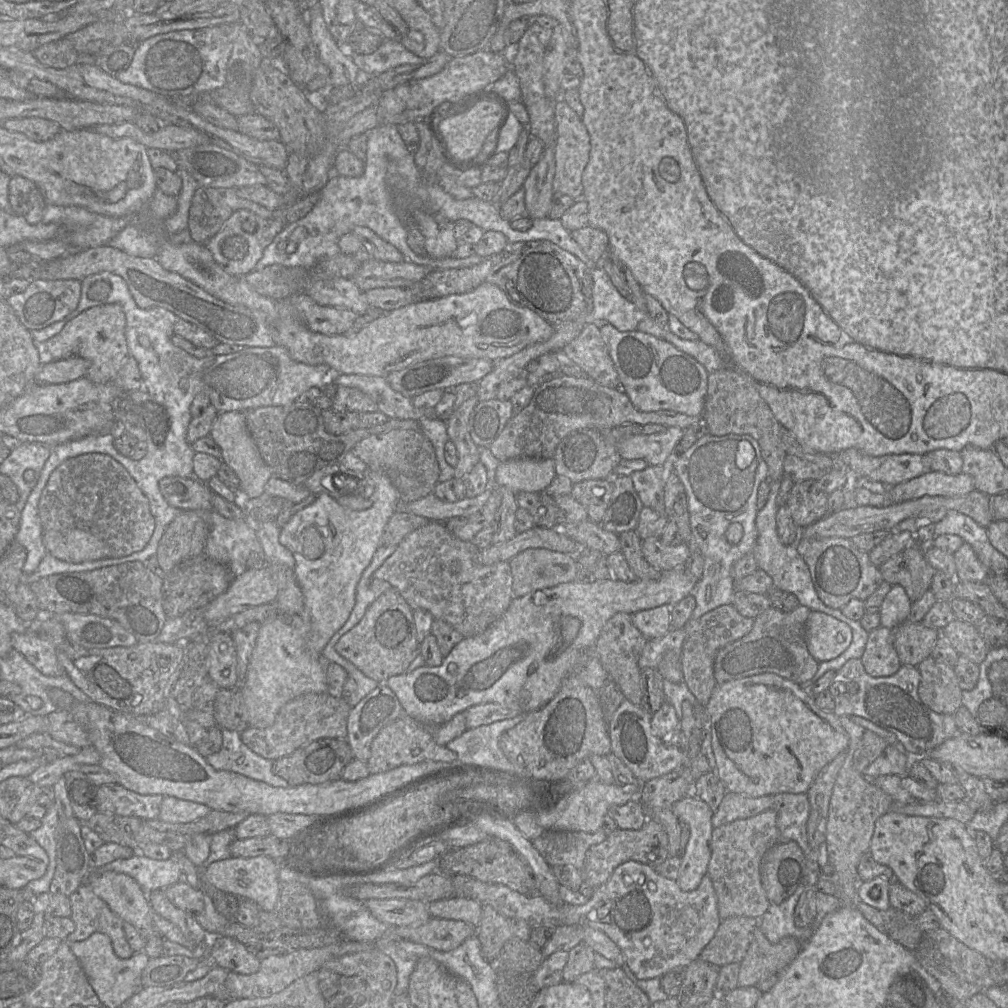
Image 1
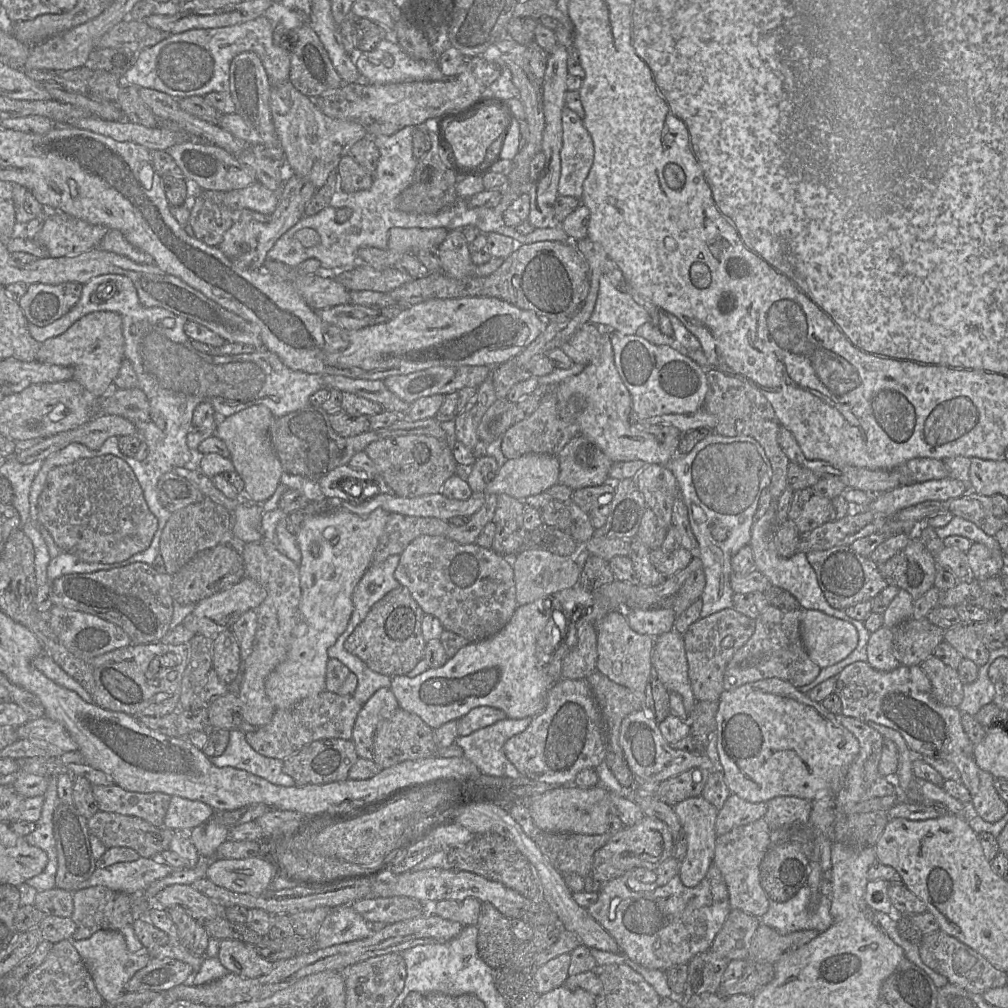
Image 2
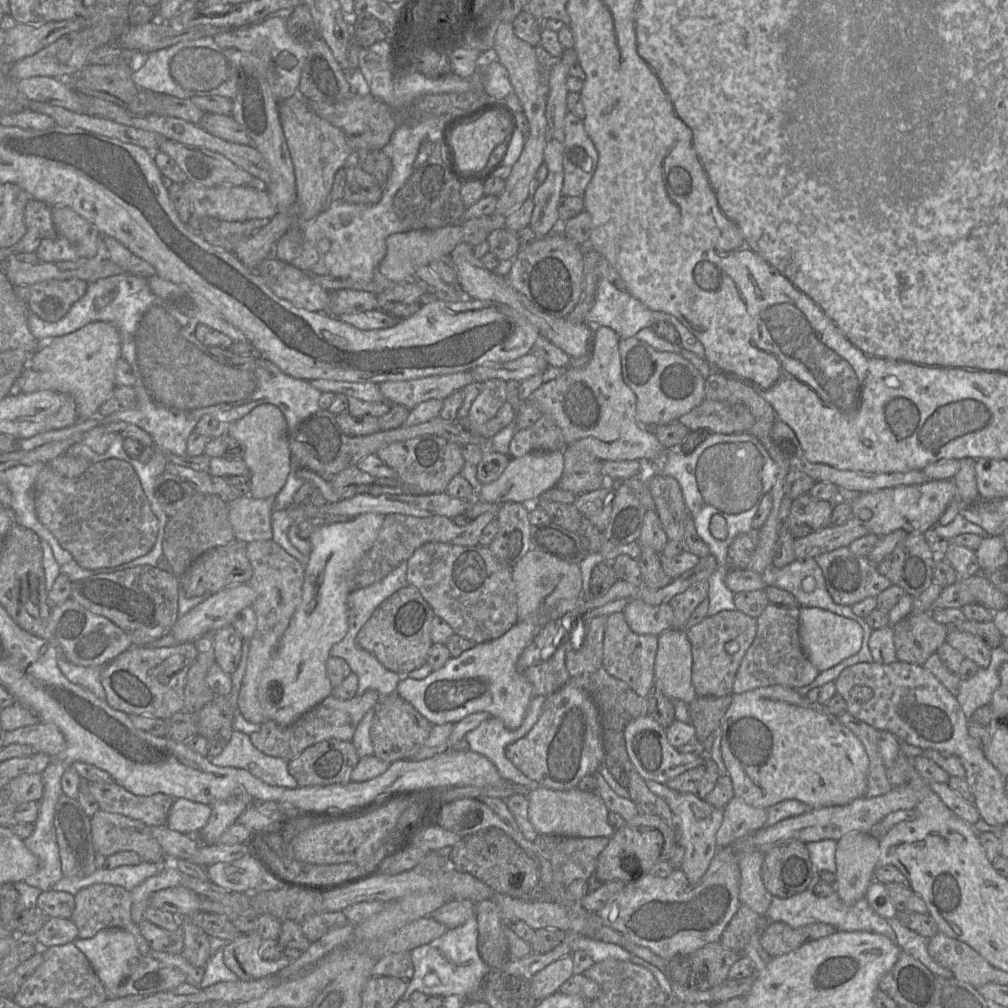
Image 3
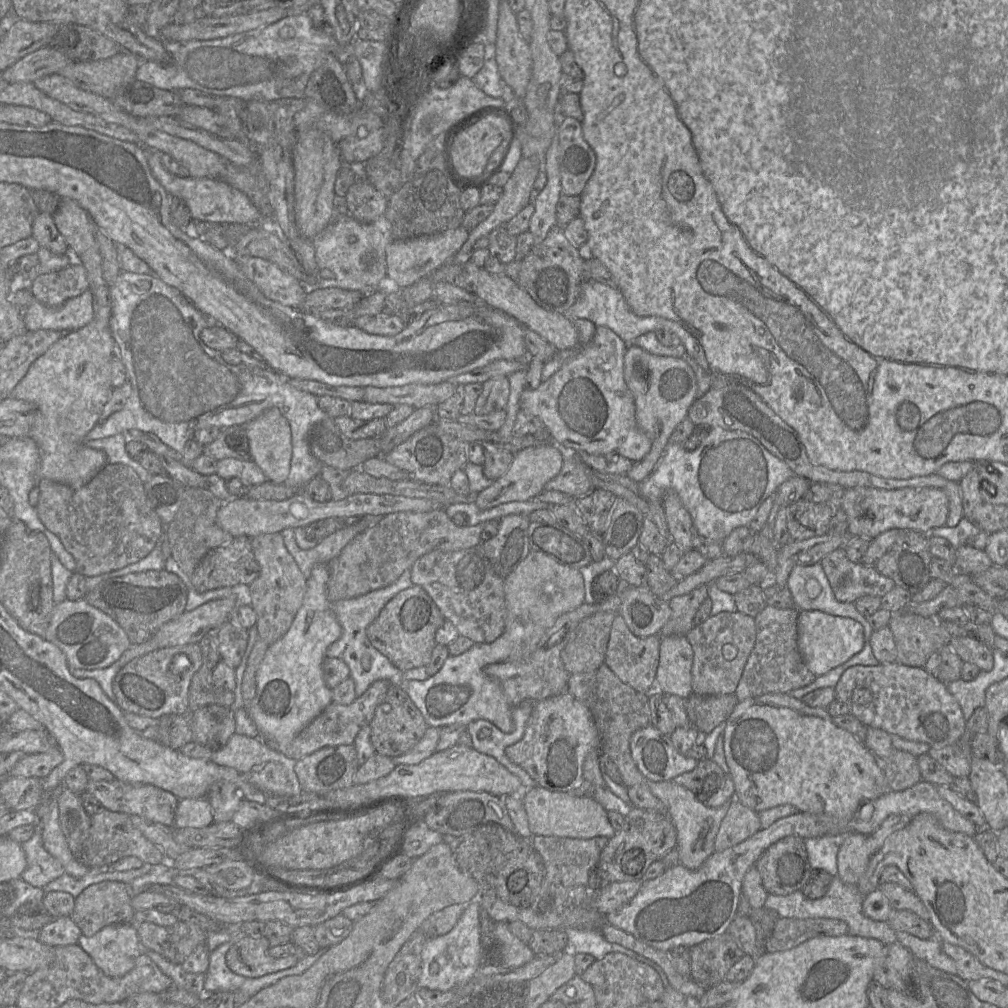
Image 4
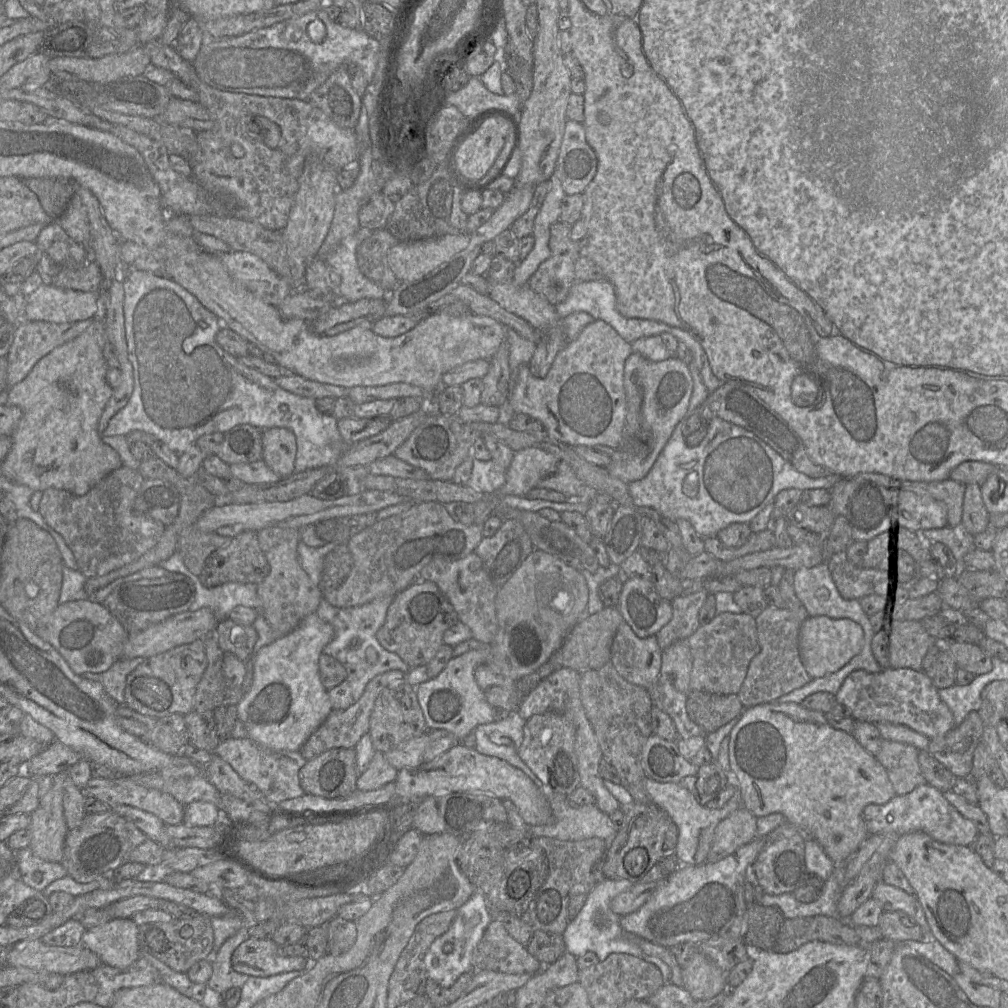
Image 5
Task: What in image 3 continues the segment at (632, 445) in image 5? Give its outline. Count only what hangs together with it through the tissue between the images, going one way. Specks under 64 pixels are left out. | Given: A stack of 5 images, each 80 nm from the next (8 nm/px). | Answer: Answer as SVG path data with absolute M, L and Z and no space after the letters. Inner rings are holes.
M636 337L620 339L622 377L636 396L637 420L645 427L666 425L705 399L705 377L680 354L657 351Z

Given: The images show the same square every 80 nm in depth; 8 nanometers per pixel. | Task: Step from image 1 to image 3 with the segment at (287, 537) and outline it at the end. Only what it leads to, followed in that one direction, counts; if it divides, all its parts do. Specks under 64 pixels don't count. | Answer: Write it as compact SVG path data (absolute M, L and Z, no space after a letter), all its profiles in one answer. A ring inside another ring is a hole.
M362 514L346 522L321 526L309 536L311 551L304 570L302 599L258 685L258 699L267 720L290 725L333 693L326 662L331 647L340 642L348 630L347 572L371 548L385 516Z

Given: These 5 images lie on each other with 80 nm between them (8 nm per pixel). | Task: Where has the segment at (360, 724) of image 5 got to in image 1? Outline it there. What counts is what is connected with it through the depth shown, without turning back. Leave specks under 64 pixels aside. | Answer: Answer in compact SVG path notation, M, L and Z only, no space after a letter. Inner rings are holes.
M328 692L306 693L287 702L269 727L248 727L240 733L241 740L256 754L276 761L290 755L301 746L322 738L346 739L350 710L351 707L344 698L335 698Z

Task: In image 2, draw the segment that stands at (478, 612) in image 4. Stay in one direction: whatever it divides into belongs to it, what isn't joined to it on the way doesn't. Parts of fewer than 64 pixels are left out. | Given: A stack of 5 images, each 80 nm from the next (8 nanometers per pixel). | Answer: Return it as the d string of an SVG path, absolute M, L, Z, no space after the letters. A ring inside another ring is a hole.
M442 536L415 538L399 555L395 579L409 590L424 614L439 619L444 629L469 642L491 637L511 620L518 604L511 559L491 548L459 544Z

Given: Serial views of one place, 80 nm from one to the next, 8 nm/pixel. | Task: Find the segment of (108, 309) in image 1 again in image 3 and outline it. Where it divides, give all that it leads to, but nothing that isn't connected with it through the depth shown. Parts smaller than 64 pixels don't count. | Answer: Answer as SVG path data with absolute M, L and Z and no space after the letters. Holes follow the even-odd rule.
M94 321L72 333L40 343L13 392L29 394L52 390L69 394L75 400L79 420L87 420L97 415L99 407L116 387L116 363L120 357L121 340L117 328L111 323Z

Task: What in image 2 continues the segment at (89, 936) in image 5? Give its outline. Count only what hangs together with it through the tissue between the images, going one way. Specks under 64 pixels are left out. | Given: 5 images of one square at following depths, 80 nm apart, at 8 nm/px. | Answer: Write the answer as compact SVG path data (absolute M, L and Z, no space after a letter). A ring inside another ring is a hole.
M99 930L88 939L73 940L73 945L86 964L106 1005L115 1003L120 998L125 992L126 983L144 968L151 958L148 950L138 953L129 951L124 935L116 930Z

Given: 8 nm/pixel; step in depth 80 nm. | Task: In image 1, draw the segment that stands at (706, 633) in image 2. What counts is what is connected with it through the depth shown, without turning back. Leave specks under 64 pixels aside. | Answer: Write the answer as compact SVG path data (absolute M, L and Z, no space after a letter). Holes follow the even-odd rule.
M732 604L719 606L698 619L690 619L685 625L682 646L682 671L684 682L702 706L706 706L717 685L714 676L714 660L717 652L746 634L754 625L754 619L741 615Z

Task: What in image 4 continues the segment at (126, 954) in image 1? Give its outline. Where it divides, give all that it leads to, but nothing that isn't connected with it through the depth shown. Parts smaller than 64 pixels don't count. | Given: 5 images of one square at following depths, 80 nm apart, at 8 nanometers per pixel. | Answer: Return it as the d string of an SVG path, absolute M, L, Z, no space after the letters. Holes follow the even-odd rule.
M103 881L84 889L76 898L70 915L82 935L91 937L103 927L115 923L132 923L135 910L131 906L129 885Z

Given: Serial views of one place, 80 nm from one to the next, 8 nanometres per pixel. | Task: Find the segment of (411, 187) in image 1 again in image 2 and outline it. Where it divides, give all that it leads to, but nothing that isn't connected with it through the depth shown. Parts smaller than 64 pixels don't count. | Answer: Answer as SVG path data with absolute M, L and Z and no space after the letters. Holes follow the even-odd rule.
M432 120L417 126L404 127L390 136L377 136L373 138L380 157L376 171L373 174L373 184L370 189L353 193L337 190L327 207L311 216L303 216L299 222L284 233L267 253L267 261L278 261L291 267L299 266L304 261L314 258L320 261L321 271L337 273L343 269L351 269L358 264L358 250L365 247L387 249L388 232L392 228L407 229L433 229L446 228L447 230L462 229L465 226L475 226L481 234L498 233L508 236L518 244L532 244L539 241L571 242L570 237L561 227L555 224L548 228L535 228L527 235L519 234L513 227L505 224L502 214L496 208L469 207L468 201L458 198L451 206L436 214L406 213L396 206L396 198L411 183L417 159L413 154L413 132L422 130L429 134L432 132L439 138L440 127L432 124ZM303 228L315 230L320 236L320 243L306 248L296 238L297 231Z

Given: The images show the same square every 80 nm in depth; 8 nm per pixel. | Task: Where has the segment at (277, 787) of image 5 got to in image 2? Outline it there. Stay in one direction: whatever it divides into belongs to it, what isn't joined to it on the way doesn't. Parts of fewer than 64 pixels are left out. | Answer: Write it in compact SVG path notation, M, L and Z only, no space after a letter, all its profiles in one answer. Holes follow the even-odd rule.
M232 729L229 732L229 743L224 753L210 758L216 767L245 770L275 785L285 787L296 785L294 779L282 771L283 760L266 757L256 752L248 744L241 729Z

